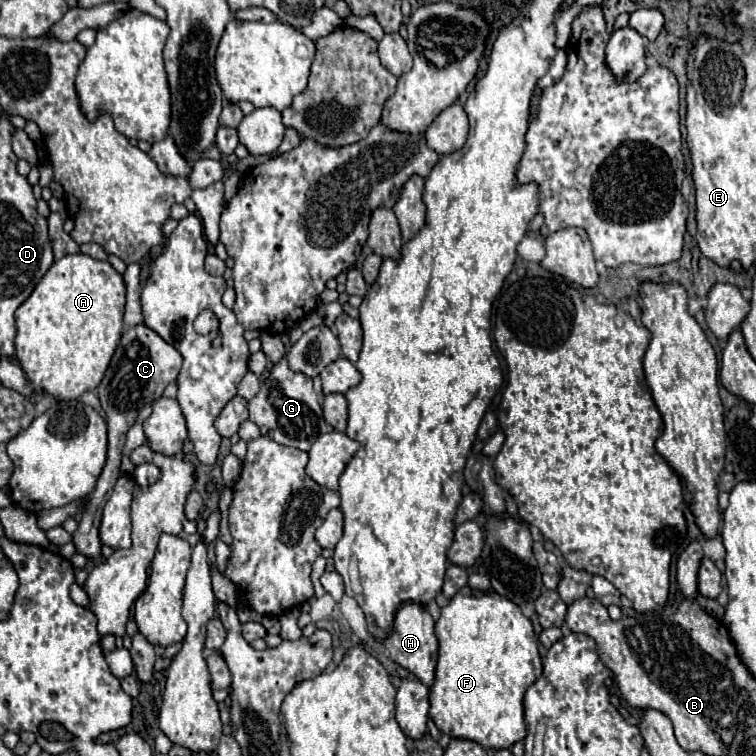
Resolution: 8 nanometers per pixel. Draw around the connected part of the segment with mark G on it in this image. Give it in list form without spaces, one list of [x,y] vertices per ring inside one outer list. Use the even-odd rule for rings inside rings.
[[[282,359],[278,365],[272,367],[270,375],[264,379],[260,393],[250,399],[250,421],[254,421],[262,435],[288,447],[296,447],[308,451],[312,443],[322,435],[332,431],[332,427],[322,417],[320,395],[312,389],[312,379],[304,373],[294,373],[288,369],[288,363]]]

